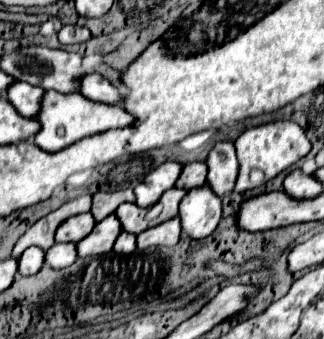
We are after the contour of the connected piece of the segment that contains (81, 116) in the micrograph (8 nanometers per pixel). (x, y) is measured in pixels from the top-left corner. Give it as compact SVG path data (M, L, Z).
M46 92L38 120L42 124L42 130L36 134L34 142L46 152L58 152L86 136L94 136L94 134L100 134L100 132L106 132L112 128L126 128L126 126L134 124L134 116L130 112L126 112L126 108L94 102L78 92L76 94Z

